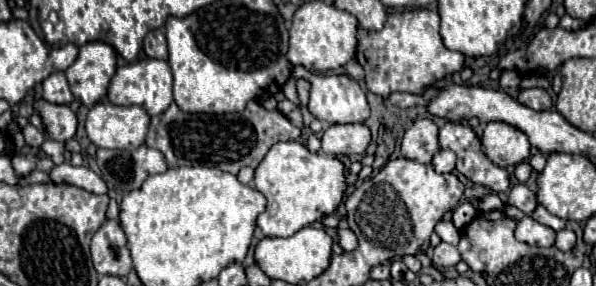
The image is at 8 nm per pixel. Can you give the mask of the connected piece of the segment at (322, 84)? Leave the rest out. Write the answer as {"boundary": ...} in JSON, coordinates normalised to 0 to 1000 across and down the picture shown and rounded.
{"boundary":[[[508,234],[492,241],[492,269],[508,269],[522,283],[522,332],[515,381],[522,402],[529,402],[535,423],[545,430],[609,430],[619,409],[619,367],[609,311],[596,276],[586,262],[529,262]]]}

